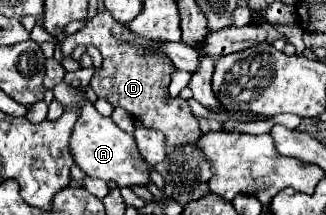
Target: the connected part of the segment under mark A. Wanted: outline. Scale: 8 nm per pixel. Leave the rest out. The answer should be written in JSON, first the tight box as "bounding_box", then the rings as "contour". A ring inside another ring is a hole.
{"bounding_box":[53,81,149,187],"contour":[[[61,81],[59,85],[53,87],[55,99],[63,105],[79,105],[79,119],[71,131],[71,139],[69,139],[69,149],[73,155],[75,165],[79,165],[79,169],[93,177],[93,179],[103,179],[103,181],[115,181],[119,187],[131,187],[131,185],[147,185],[149,181],[149,171],[145,167],[145,161],[141,159],[141,155],[137,153],[135,147],[135,139],[133,135],[121,131],[111,117],[103,117],[97,113],[97,109],[93,107],[93,103],[87,99],[87,95]],[[135,153],[135,155],[133,155]]]}

